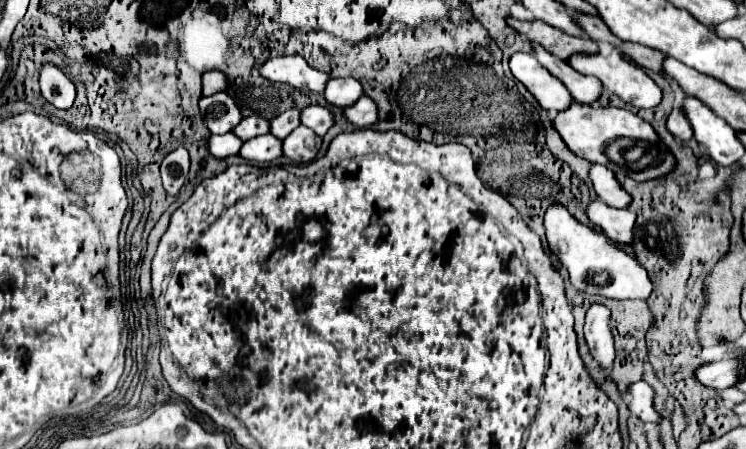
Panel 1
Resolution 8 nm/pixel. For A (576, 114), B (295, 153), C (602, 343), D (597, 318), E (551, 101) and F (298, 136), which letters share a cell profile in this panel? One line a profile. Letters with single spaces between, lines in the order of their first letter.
A
B F
C D
E

